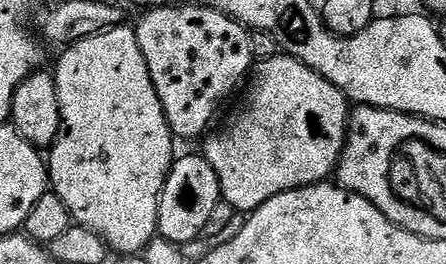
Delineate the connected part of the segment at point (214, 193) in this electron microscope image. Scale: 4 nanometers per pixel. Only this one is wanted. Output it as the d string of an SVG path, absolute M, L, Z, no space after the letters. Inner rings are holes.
M198 153L176 157L159 197L158 237L176 244L186 244L198 239L211 224L213 208L221 200L217 172L207 159ZM196 154L196 155L195 155Z

